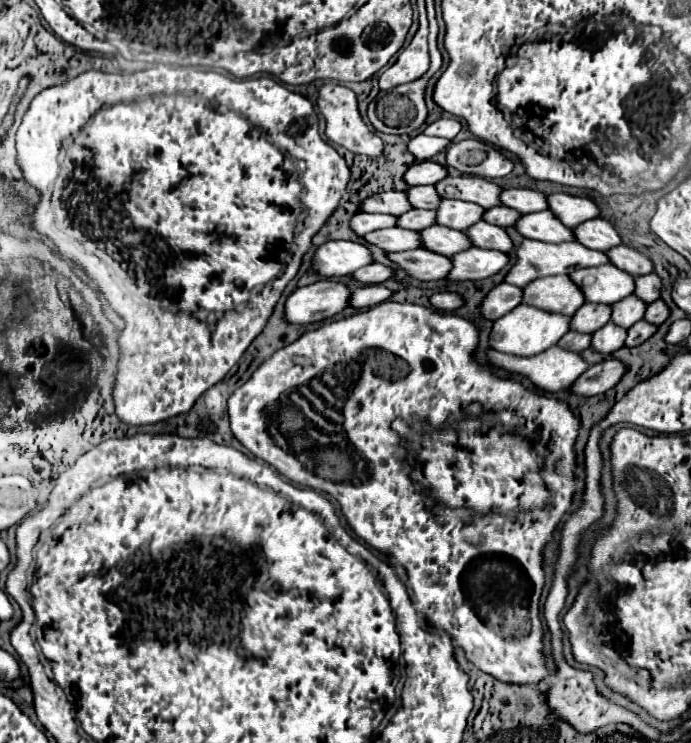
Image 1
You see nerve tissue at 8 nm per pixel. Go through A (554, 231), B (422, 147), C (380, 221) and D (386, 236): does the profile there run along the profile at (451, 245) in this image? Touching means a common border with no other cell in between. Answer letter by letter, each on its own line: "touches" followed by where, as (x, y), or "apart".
A: apart
B: apart
C: apart
D: touches (421, 237)

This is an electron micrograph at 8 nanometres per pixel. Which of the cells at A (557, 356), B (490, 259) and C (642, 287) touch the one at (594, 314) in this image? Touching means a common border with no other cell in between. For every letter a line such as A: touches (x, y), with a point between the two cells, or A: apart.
A: apart
B: apart
C: apart

